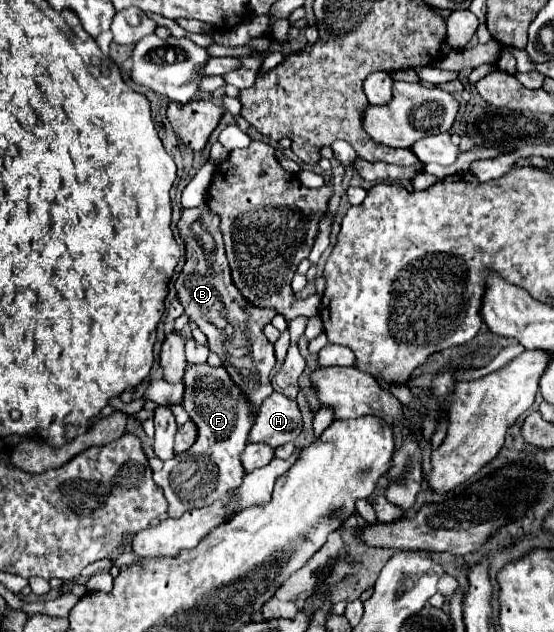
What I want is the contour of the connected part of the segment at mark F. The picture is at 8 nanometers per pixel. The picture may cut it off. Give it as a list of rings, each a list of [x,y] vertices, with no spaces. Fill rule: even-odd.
[[[208,362],[188,364],[182,382],[184,382],[182,406],[188,412],[190,420],[196,424],[198,436],[196,436],[196,442],[186,452],[176,454],[172,460],[166,460],[164,468],[160,472],[154,472],[154,482],[164,490],[164,496],[168,500],[168,516],[170,518],[180,518],[184,512],[208,506],[214,500],[226,500],[228,498],[226,492],[230,488],[236,488],[238,484],[242,484],[242,476],[246,472],[240,462],[240,452],[248,444],[248,432],[250,432],[254,418],[256,418],[254,406],[244,396],[244,392],[230,380],[230,374],[222,366],[214,368]]]

